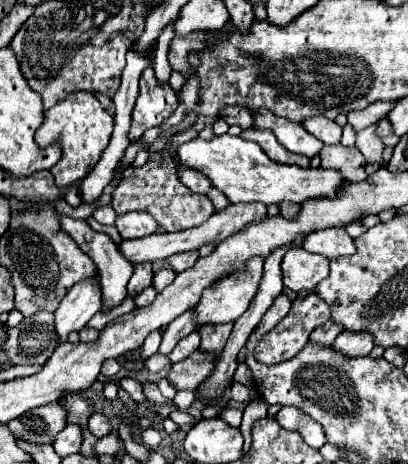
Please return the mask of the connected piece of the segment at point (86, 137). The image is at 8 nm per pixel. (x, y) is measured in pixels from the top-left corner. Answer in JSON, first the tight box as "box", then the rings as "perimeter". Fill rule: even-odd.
{"box":[35,93,113,187],"perimeter":[[[71,93],[71,97],[65,97],[59,101],[59,105],[53,105],[45,111],[45,123],[37,129],[35,141],[45,147],[51,143],[59,143],[63,147],[61,161],[51,169],[55,177],[57,187],[69,187],[81,179],[97,165],[101,153],[109,145],[113,131],[113,117],[103,109],[103,105],[97,101],[93,93]]]}

